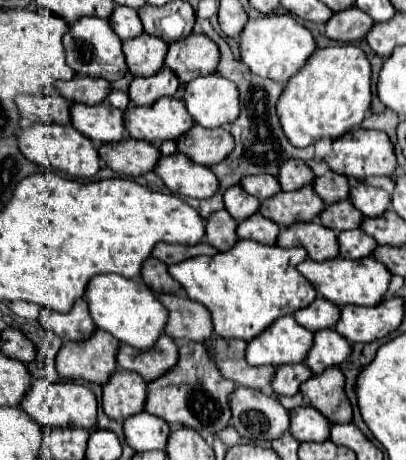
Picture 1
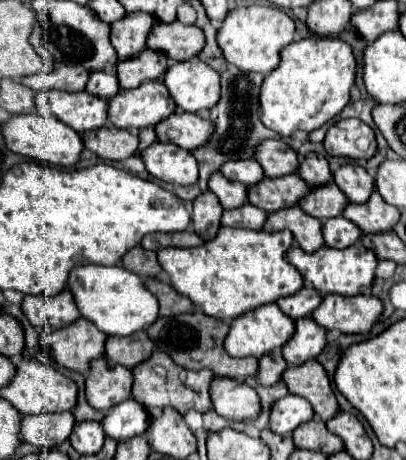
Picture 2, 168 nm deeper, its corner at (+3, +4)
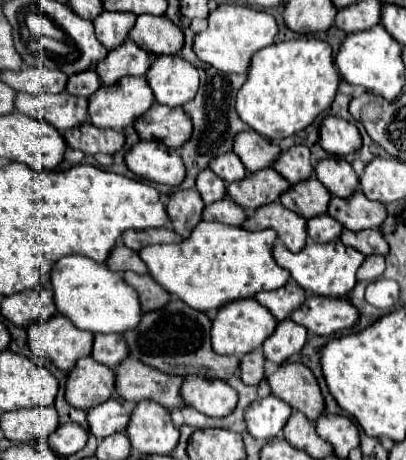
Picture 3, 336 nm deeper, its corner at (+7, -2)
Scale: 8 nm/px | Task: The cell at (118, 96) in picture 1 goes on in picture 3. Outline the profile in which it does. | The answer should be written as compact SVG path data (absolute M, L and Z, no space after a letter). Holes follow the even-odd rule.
M89 70L89 72L83 72L83 74L75 74L69 78L69 84L67 84L67 92L75 94L75 96L85 96L89 98L93 92L97 92L101 86L101 80L99 76Z

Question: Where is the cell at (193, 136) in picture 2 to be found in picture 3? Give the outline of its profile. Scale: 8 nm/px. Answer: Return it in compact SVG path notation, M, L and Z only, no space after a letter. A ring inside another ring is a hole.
M155 104L149 114L135 122L135 130L141 140L155 138L173 150L189 142L189 134L193 134L191 126L193 122L183 108L169 108L161 104Z

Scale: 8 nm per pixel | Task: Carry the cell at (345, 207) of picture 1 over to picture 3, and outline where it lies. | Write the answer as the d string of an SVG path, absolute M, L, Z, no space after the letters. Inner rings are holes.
M315 176L291 186L289 192L281 194L281 204L287 206L289 210L297 212L305 220L327 214L329 202L331 202L329 190L325 190L325 186L321 182L317 182Z

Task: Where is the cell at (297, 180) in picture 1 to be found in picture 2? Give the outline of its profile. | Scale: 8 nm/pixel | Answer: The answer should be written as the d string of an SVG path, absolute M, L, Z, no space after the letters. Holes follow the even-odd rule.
M263 140L255 146L255 160L261 164L267 178L293 174L299 164L297 152L281 140Z

